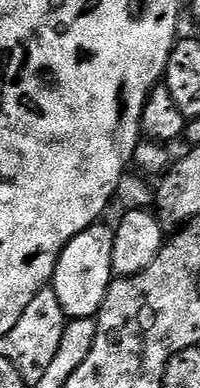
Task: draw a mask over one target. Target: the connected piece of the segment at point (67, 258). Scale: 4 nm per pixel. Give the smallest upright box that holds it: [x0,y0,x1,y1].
[50,222,114,316]

